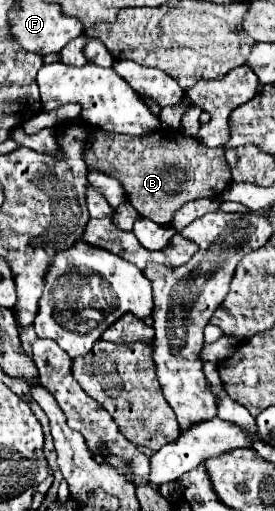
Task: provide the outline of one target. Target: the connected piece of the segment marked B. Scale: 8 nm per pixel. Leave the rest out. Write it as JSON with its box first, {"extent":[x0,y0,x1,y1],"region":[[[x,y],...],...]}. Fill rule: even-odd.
{"extent":[83,128,231,226],"region":[[[161,128],[145,138],[129,138],[125,134],[109,134],[105,130],[97,130],[97,134],[91,134],[83,158],[89,168],[101,170],[123,184],[131,206],[139,212],[141,218],[149,218],[167,226],[171,224],[173,214],[185,202],[191,202],[191,190],[201,190],[197,198],[217,198],[225,190],[231,180],[231,170],[225,162],[224,153],[223,147],[205,146],[181,130]],[[187,184],[195,188],[187,188]]]}

